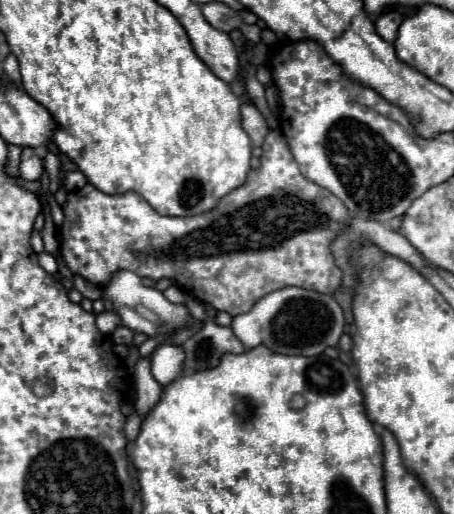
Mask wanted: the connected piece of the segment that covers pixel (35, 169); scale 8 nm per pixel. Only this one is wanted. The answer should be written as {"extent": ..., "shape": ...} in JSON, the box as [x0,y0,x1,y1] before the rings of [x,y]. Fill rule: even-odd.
{"extent":[20,148,44,180],"shape":[[[24,148],[22,150],[22,160],[20,160],[20,176],[24,180],[40,180],[44,172],[42,160],[36,156],[34,148]]]}

